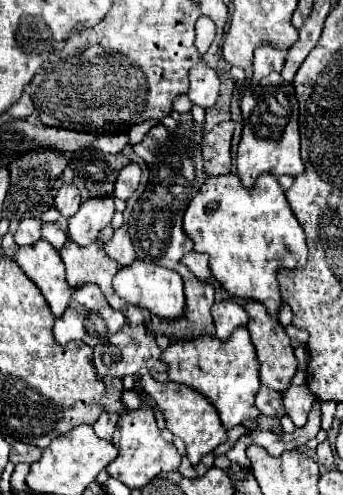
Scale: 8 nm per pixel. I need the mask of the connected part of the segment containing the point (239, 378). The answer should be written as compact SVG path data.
M245 326L235 330L227 342L219 342L217 336L207 338L207 334L203 334L203 338L191 338L191 342L169 342L169 346L161 352L161 360L169 364L169 380L187 384L213 402L227 430L243 424L243 420L259 416L255 406L255 396L261 386L259 362Z

